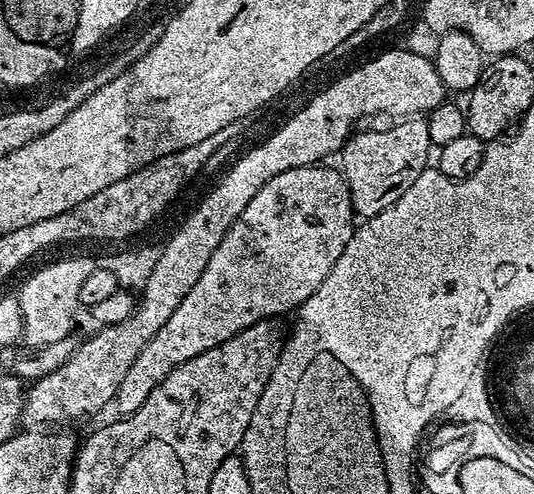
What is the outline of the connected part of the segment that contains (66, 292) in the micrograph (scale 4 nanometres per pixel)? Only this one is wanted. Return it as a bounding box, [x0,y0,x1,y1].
[18,257,94,345]

